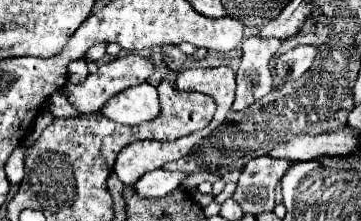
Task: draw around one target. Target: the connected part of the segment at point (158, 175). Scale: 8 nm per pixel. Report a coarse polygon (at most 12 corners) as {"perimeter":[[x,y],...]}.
{"perimeter":[[155,169],[133,187],[143,197],[165,197],[187,173]]}

